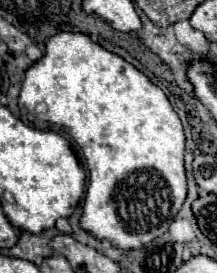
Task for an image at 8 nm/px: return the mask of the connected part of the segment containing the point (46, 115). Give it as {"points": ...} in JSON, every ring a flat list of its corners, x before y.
{"points":[[60,32,46,44,42,60,26,70,18,105,25,122,39,129,49,129,48,124,56,124,82,148,88,164,88,188,80,218,82,230,120,250,140,250,168,230,187,196,184,128,166,94,140,70,120,56,106,52,86,34]]}

